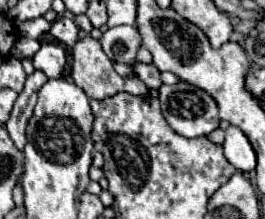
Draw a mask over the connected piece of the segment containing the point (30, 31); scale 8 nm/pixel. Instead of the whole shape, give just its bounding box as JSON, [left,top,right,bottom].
[19,18,51,38]

